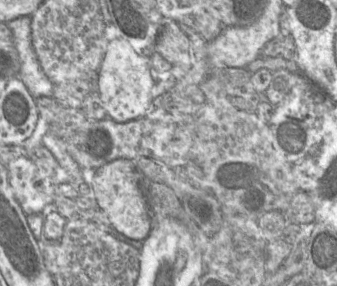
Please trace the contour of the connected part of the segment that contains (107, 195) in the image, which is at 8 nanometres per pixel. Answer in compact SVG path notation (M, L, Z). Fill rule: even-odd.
M116 159L96 169L92 188L96 202L117 232L129 239L146 239L152 229L152 216L133 161Z

